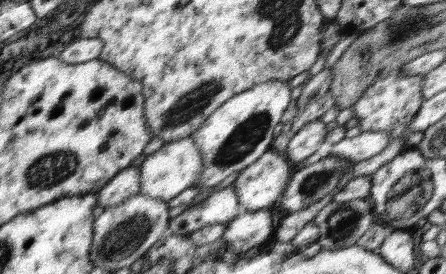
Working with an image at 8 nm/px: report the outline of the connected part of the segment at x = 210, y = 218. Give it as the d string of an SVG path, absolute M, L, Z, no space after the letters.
M231 184L211 194L210 198L203 200L201 204L195 204L194 209L185 207L185 211L178 217L171 218L169 227L173 234L185 236L207 225L229 223L239 215L239 195Z

